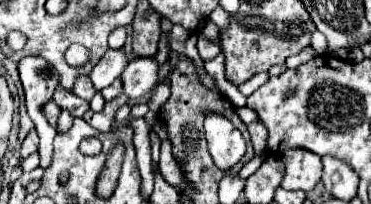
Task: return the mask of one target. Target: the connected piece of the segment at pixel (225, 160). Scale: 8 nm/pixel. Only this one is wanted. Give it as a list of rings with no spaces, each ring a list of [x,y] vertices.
[[[211,112],[205,117],[203,126],[205,126],[207,148],[215,166],[227,172],[245,154],[243,134],[223,114]]]

